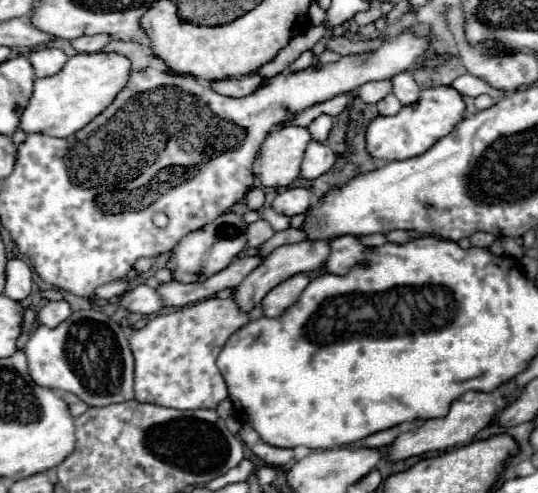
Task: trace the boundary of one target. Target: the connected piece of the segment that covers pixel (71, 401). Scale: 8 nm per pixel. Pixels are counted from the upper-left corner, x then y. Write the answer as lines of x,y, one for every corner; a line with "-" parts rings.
56,391
56,393
60,393
60,397
64,397
66,401
68,401
68,405
70,405
70,409
72,409
72,415
74,417
78,417
78,415
82,415
84,411
88,411
90,409
90,405
88,403
84,403
80,397
76,397
74,393
66,393
66,391

